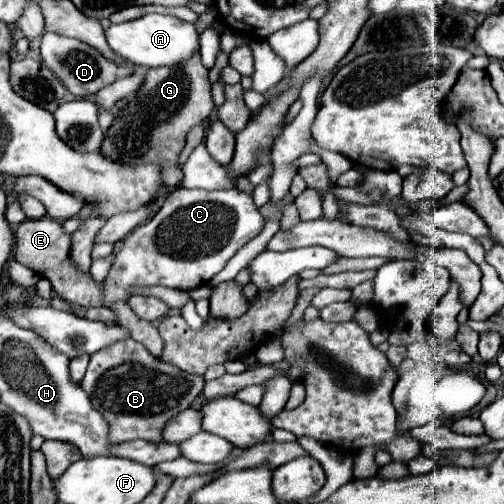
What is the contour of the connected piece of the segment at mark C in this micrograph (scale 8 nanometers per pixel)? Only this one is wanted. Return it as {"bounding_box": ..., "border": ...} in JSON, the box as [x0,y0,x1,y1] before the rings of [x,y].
{"bounding_box":[104,188,264,302],"border":[[[176,188],[168,194],[164,206],[156,212],[152,220],[138,226],[132,234],[126,236],[122,252],[116,256],[114,266],[104,282],[104,300],[118,302],[128,300],[128,286],[168,286],[168,288],[196,288],[206,284],[212,276],[216,276],[226,262],[252,238],[256,238],[264,228],[264,218],[252,202],[252,196],[240,192],[236,188],[224,192],[204,192],[204,190],[188,190]]]}

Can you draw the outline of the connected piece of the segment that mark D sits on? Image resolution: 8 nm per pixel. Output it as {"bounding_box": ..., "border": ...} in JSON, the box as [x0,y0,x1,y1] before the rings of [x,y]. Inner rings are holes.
{"bounding_box":[40,32,134,98],"border":[[[46,32],[42,42],[40,42],[40,52],[42,52],[42,60],[44,64],[56,72],[56,76],[62,80],[62,84],[80,98],[90,98],[94,96],[98,90],[102,90],[104,86],[112,84],[116,78],[124,78],[134,74],[134,70],[130,66],[116,66],[110,60],[106,60],[104,56],[100,56],[100,52],[96,52],[96,48],[92,48],[90,44],[84,44],[82,40],[76,38],[66,38],[60,36],[56,32]]]}

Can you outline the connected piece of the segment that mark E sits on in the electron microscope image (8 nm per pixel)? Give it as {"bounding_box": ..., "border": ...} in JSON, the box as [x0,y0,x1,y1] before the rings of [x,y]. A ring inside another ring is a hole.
{"bounding_box":[16,218,104,306],"border":[[[40,218],[40,220],[24,220],[18,226],[16,232],[16,260],[28,268],[32,268],[34,272],[38,272],[40,276],[46,276],[52,286],[54,292],[70,302],[70,304],[78,304],[78,306],[104,306],[104,302],[100,300],[100,284],[102,282],[94,282],[92,276],[84,276],[84,272],[80,272],[72,260],[70,260],[70,234],[64,232],[62,224],[50,218]]]}

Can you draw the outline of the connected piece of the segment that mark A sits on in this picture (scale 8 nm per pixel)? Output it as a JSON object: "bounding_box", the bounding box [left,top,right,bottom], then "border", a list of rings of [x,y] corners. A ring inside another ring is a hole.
{"bounding_box":[106,14,200,68],"border":[[[146,14],[138,20],[112,24],[106,30],[106,40],[118,56],[126,58],[130,64],[146,68],[178,66],[184,60],[190,60],[190,56],[194,56],[200,50],[200,36],[194,24],[184,22],[176,16],[162,16],[162,14]]]}

